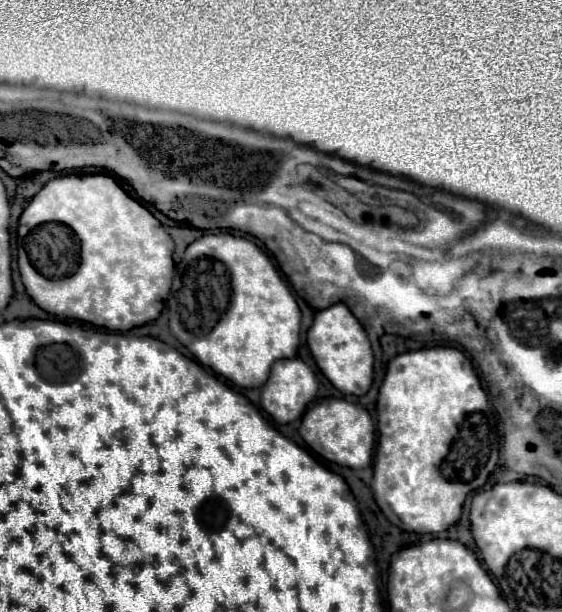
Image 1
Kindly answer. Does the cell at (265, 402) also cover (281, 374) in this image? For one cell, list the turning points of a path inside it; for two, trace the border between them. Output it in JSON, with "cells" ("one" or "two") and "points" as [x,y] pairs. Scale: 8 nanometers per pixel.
{"cells":"one","points":[[270,385]]}

